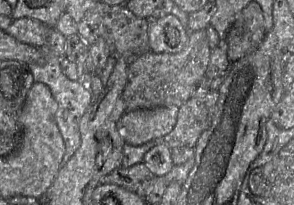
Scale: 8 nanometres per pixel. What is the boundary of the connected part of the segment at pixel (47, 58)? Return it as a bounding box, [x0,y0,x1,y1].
[28,45,92,167]

